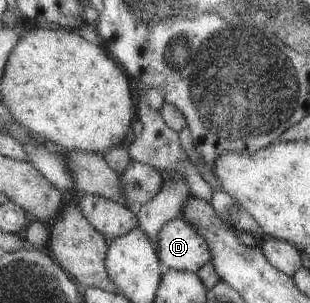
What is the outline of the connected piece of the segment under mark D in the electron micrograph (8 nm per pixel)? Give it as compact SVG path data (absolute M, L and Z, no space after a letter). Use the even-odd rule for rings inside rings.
M180 215L161 226L157 232L159 262L173 270L185 270L196 273L206 262L211 261L209 246L193 226Z

